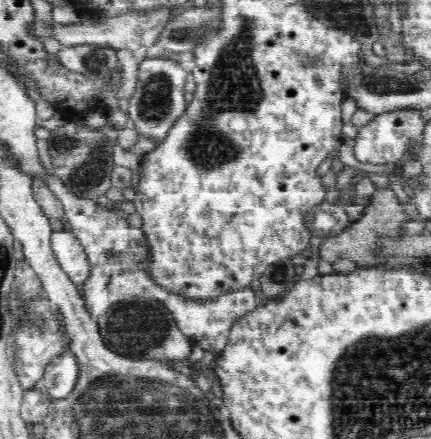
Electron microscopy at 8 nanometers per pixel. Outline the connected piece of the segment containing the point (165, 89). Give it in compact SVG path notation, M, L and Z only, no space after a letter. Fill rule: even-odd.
M159 55L146 57L141 61L138 70L138 81L134 93L126 100L128 117L132 119L135 131L160 143L175 124L175 121L186 111L184 85L190 72L186 72L178 62Z

